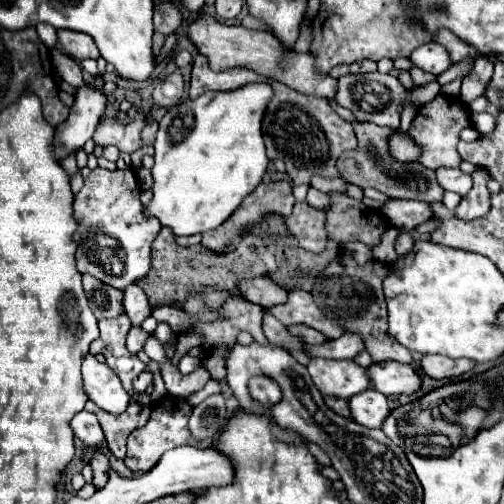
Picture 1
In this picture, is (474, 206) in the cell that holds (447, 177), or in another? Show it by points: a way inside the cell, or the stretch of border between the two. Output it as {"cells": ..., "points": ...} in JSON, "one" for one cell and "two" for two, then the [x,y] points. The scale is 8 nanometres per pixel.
{"cells":"two","points":[[462,197],[466,196],[469,193],[469,190],[471,190],[471,188],[473,187],[473,179],[471,175]]}

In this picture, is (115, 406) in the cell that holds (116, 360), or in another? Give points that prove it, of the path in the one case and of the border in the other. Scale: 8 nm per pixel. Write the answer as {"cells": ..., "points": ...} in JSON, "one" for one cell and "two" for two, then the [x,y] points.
{"cells":"two","points":[[105,363],[121,379],[130,401]]}

